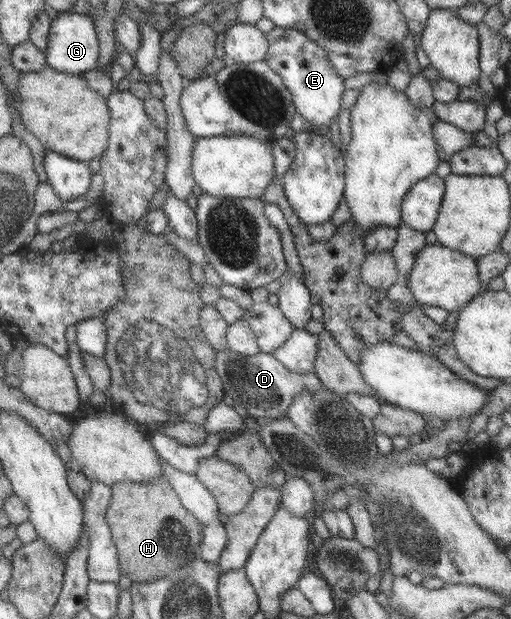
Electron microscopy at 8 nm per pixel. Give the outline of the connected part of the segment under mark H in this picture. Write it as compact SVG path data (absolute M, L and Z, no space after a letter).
M168 480L158 482L124 482L113 486L113 498L107 512L114 540L120 555L120 564L123 574L132 578L133 582L156 582L172 574L176 568L186 566L201 554L202 523L198 517L187 509L181 501L181 496Z

